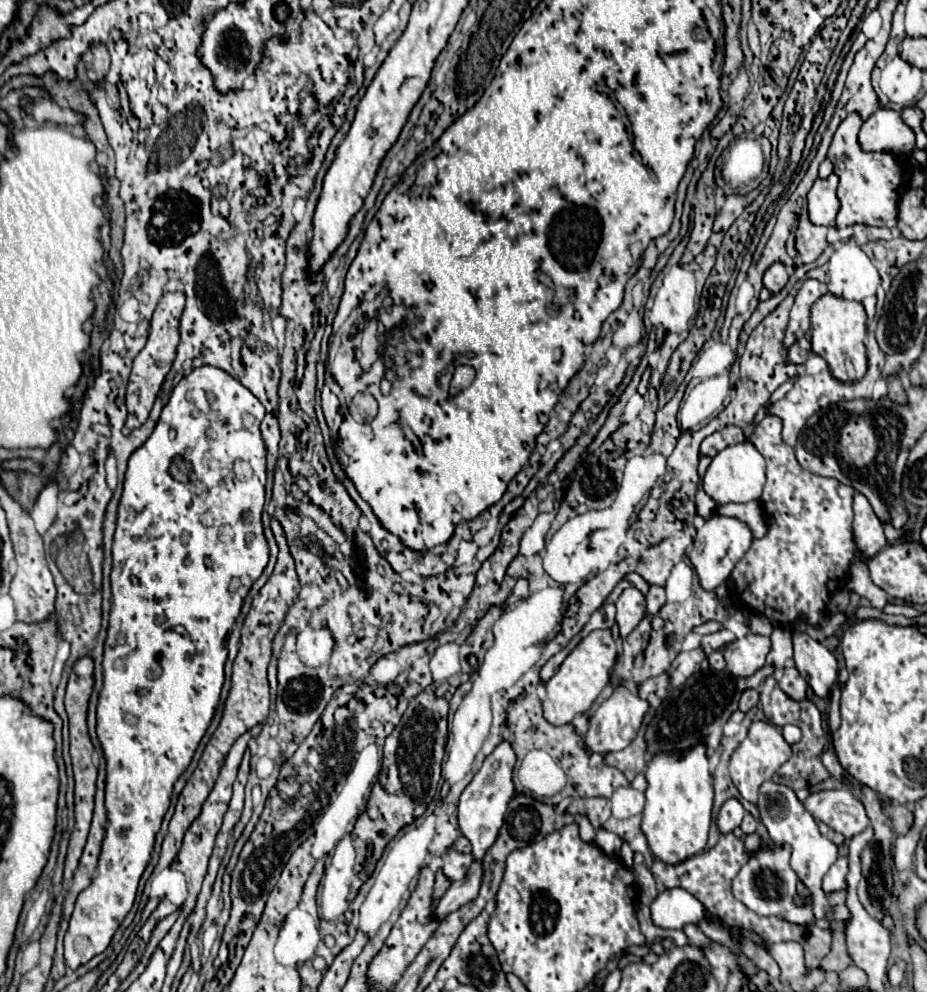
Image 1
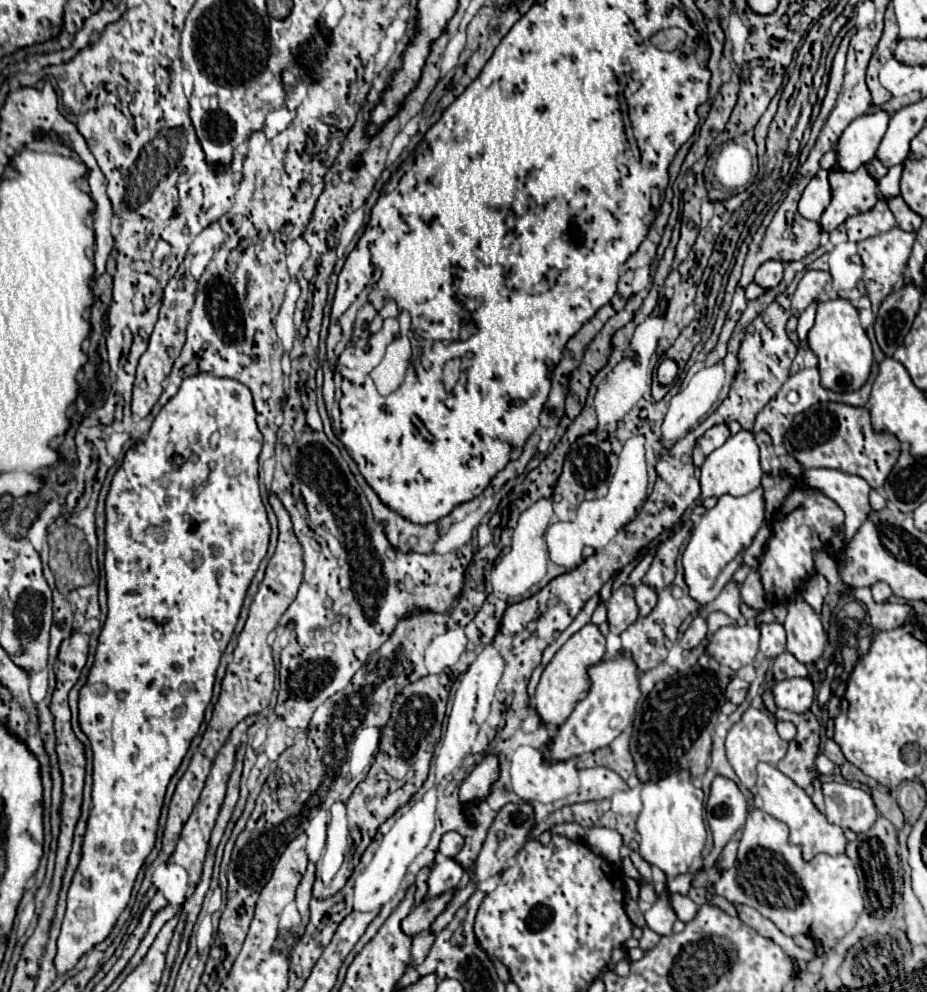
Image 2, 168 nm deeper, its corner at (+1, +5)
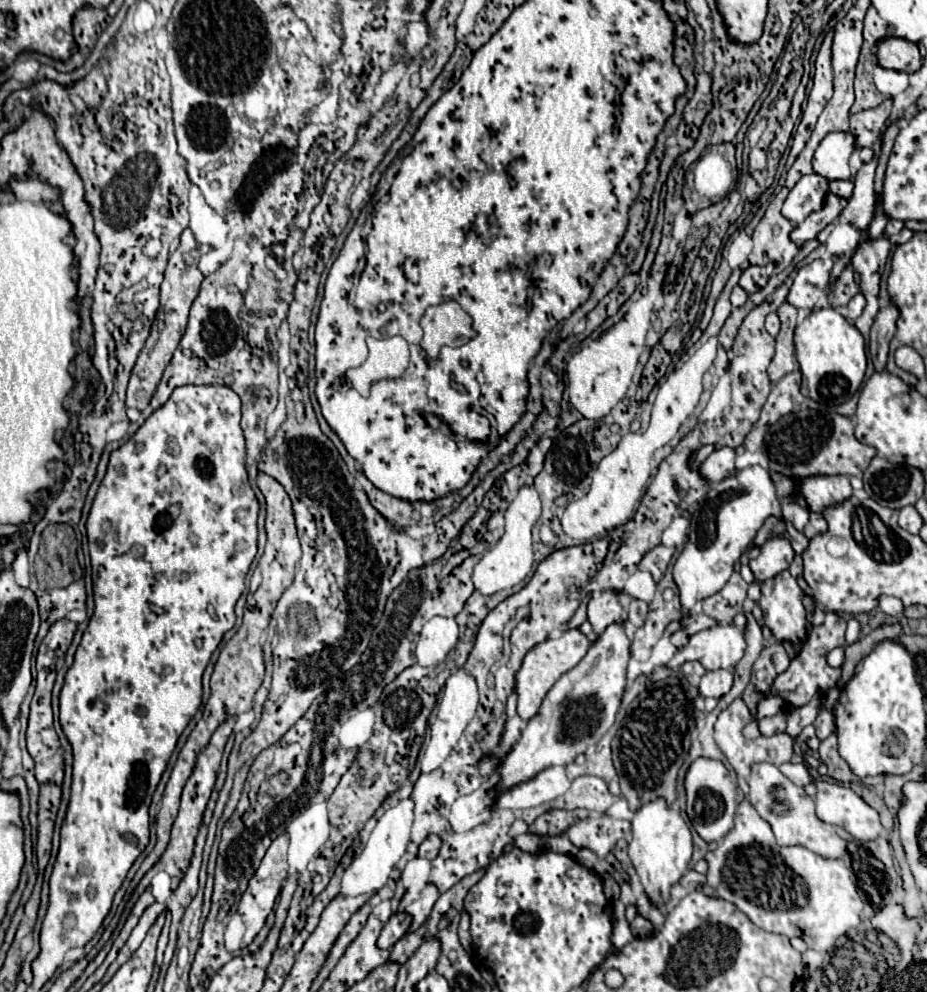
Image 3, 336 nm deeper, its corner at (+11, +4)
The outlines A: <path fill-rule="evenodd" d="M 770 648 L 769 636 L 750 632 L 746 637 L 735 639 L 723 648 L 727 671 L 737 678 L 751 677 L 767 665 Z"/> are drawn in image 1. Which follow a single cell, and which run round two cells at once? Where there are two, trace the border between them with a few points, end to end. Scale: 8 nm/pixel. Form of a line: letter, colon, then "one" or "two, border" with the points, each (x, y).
A: one

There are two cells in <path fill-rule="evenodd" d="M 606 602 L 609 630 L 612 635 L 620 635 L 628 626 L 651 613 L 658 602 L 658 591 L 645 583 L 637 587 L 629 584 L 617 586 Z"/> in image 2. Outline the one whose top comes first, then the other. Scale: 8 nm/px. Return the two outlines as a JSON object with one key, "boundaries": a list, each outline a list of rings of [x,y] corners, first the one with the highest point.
{"boundaries":[[[[641,583],[634,588],[635,602],[639,608],[639,617],[644,617],[651,613],[658,602],[658,591],[652,590],[645,583]]],[[[629,584],[617,586],[606,602],[609,630],[620,635],[628,626],[639,620],[639,608],[635,602],[634,587]]]]}

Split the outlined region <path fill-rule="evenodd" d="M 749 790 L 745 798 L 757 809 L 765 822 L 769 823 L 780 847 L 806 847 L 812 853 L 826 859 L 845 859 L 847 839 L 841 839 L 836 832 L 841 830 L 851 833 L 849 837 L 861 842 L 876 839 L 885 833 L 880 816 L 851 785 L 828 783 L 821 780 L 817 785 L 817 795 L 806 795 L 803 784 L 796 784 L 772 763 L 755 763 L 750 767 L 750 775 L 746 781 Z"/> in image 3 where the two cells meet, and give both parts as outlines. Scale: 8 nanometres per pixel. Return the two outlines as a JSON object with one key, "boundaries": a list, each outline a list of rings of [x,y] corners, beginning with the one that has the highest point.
{"boundaries":[[[[755,763],[750,767],[750,775],[746,781],[749,790],[745,798],[757,809],[765,822],[769,823],[780,847],[806,847],[812,853],[826,859],[845,859],[847,839],[841,839],[836,826],[820,821],[816,814],[813,797],[806,795],[803,784],[796,784],[772,763]]],[[[824,780],[817,781],[814,784],[817,785],[817,795],[813,798],[816,814],[820,821],[836,826],[839,830],[843,827],[845,831],[851,833],[849,837],[861,840],[861,842],[876,839],[876,837],[885,833],[879,813],[872,809],[851,785],[828,783]]]]}

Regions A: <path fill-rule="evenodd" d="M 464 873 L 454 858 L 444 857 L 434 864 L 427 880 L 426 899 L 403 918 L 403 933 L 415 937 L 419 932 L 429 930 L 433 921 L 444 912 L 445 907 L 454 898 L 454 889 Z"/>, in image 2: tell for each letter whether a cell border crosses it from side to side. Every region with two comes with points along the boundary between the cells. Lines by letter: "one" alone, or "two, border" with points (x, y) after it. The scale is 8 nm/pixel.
A: two, border (453, 890), (451, 889), (432, 898), (426, 897)

